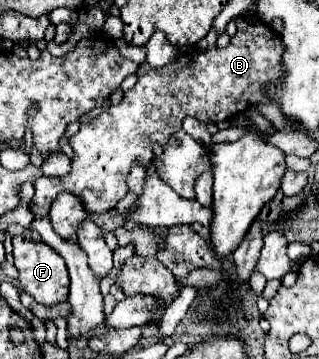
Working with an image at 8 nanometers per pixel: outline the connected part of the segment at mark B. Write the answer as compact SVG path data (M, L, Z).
M238 16L236 26L238 32L226 48L208 48L190 54L190 58L178 56L158 70L144 62L138 70L138 84L124 92L122 102L82 124L78 134L70 138L70 144L74 144L70 174L66 178L40 176L34 182L36 192L30 202L34 218L44 218L60 192L78 196L88 214L108 212L126 196L126 176L132 164L140 162L148 168L154 158L154 144L164 144L172 134L180 132L186 116L194 116L200 122L226 122L250 104L270 104L272 98L264 96L262 90L272 82L280 82L280 74L284 74L284 42L264 22Z

